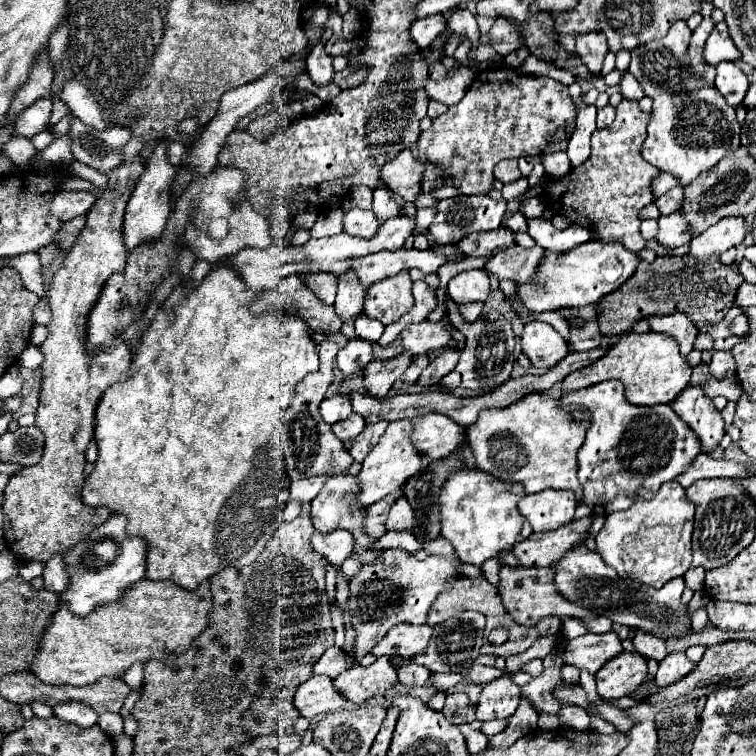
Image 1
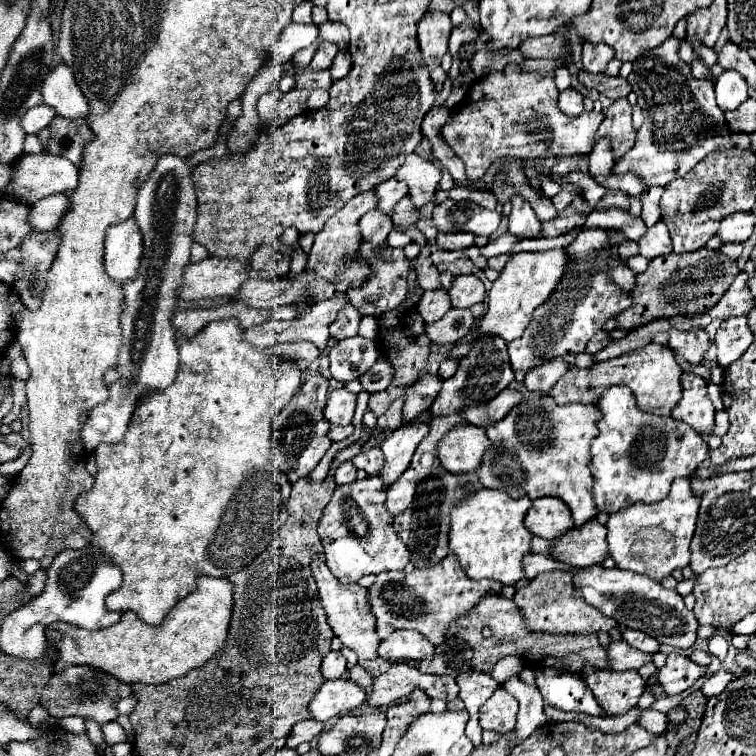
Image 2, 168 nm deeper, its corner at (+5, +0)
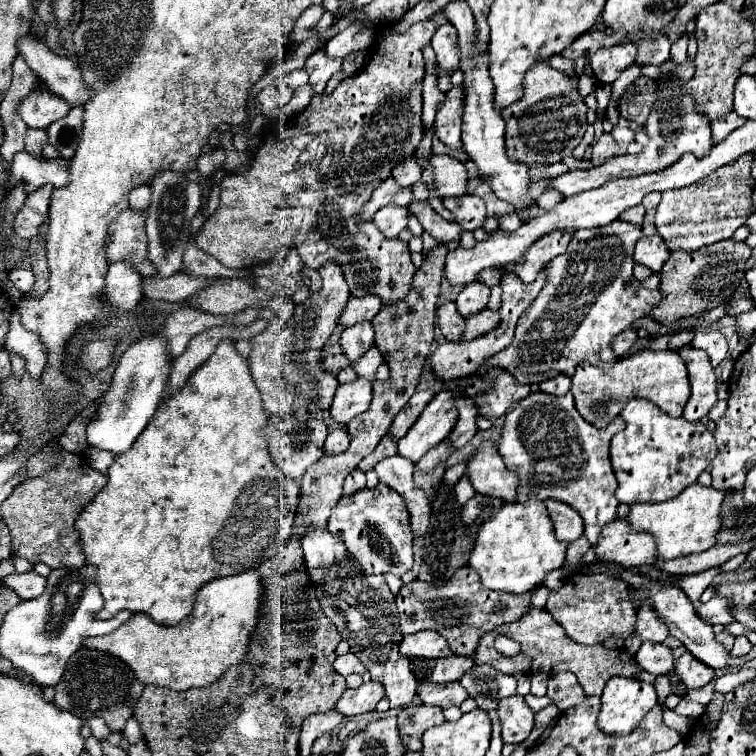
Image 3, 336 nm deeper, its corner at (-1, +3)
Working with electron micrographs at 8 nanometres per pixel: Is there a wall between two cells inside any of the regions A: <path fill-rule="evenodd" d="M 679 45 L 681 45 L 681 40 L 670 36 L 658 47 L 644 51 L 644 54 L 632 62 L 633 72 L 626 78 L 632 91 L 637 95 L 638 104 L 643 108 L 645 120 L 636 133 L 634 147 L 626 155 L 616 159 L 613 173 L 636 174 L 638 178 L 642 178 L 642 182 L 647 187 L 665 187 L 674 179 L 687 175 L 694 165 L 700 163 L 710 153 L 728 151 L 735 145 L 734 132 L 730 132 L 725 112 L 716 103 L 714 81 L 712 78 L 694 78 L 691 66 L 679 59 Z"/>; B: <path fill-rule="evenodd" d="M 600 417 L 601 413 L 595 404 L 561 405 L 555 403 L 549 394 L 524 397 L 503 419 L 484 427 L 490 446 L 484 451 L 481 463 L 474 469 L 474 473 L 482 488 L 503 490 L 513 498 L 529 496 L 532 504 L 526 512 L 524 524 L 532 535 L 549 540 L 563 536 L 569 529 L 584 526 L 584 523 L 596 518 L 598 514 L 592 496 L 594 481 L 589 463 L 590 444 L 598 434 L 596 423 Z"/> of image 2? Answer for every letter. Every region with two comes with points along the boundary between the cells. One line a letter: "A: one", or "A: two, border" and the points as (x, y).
A: one
B: two, border (532, 500), (537, 497), (560, 498), (568, 507), (574, 525)

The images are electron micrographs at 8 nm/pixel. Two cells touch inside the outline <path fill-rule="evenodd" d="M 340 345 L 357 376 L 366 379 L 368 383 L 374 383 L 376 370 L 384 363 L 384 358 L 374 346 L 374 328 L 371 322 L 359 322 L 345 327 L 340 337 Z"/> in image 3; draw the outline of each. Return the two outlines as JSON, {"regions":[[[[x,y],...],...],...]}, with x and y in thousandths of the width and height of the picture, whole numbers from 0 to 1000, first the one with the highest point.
{"regions":[[[[475,426],[468,431],[456,433],[450,446],[450,456],[462,479],[472,478],[495,456],[495,434],[491,426]]],[[[495,456],[487,460],[487,466],[480,467],[472,478],[463,479],[472,497],[476,501],[484,501],[487,507],[495,507],[497,501],[497,489],[503,481],[508,480],[508,474],[501,462]]]]}

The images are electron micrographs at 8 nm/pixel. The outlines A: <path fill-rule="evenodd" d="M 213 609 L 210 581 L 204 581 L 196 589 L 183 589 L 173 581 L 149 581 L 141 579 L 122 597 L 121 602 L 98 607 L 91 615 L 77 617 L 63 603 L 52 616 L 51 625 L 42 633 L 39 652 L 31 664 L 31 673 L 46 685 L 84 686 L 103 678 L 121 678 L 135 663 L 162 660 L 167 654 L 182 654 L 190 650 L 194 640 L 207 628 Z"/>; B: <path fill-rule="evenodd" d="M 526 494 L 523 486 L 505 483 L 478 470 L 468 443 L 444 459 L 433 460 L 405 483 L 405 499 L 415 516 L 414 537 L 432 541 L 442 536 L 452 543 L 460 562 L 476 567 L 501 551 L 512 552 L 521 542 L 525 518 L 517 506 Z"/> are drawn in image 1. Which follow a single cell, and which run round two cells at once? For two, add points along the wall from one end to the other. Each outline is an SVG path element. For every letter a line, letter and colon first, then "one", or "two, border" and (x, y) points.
A: one
B: two, border (476, 468), (463, 467), (456, 470), (441, 486), (439, 495), (441, 535)

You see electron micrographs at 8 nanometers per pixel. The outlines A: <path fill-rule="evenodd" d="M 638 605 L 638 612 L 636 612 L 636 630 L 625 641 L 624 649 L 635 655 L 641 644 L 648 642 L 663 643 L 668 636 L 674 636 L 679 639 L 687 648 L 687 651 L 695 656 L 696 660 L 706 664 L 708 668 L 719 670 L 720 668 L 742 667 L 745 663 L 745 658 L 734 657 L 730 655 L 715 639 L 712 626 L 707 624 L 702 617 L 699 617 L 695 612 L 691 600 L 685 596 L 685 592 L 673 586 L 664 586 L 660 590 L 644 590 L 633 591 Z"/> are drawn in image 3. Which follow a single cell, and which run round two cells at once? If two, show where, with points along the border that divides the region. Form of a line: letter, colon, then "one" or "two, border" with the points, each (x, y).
A: two, border (639, 602), (645, 598), (651, 600), (655, 614), (666, 626), (669, 634)

